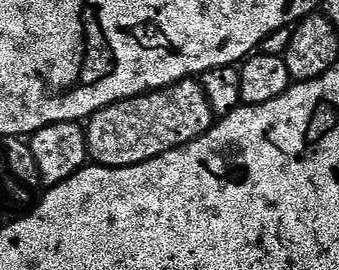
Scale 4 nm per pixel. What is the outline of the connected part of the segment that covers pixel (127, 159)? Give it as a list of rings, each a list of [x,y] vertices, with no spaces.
[[[193,78],[181,80],[160,92],[146,92],[144,96],[120,100],[90,116],[85,128],[88,159],[105,168],[135,166],[198,140],[214,123],[213,111],[200,83]]]

